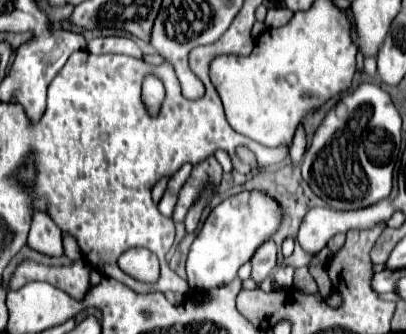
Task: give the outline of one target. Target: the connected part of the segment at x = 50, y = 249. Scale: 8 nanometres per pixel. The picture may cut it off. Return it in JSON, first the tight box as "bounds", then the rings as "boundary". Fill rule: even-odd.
{"bounds":[27,211,63,255],"boundary":[[[33,211],[31,215],[31,231],[27,239],[29,247],[45,253],[45,255],[63,255],[63,245],[61,245],[61,229],[45,215],[45,211]]]}

